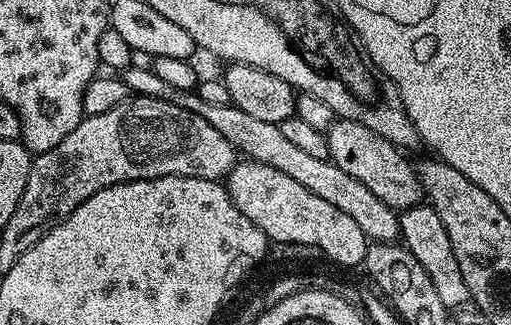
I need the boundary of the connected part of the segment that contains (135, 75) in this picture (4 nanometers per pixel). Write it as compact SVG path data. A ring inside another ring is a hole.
M129 67L125 69L120 78L131 90L131 93L140 96L154 97L160 101L172 103L180 106L181 109L198 113L210 126L215 127L224 138L228 139L230 145L235 148L243 157L249 160L260 162L262 165L273 166L276 170L288 174L295 182L300 182L304 190L312 190L312 194L317 194L319 198L324 198L324 202L336 206L336 210L341 210L343 214L348 214L356 226L366 235L367 241L388 244L399 239L398 222L399 213L390 208L364 182L356 182L352 174L347 174L345 170L340 170L329 158L321 160L312 154L299 150L283 133L278 125L270 122L257 120L244 110L240 110L231 104L210 104L199 96L195 91L188 91L176 88L168 82L159 78L152 69L142 69Z

